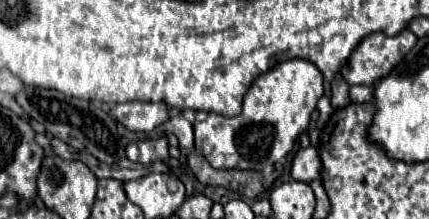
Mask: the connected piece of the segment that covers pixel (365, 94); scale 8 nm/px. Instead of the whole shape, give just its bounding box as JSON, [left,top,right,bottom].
[349,85,373,103]

